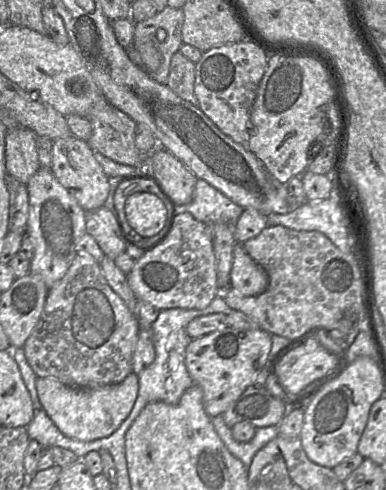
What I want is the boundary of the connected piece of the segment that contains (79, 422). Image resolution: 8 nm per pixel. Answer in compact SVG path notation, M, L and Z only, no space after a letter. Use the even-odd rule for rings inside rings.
M131 373L118 384L72 387L54 378L37 376L36 390L43 409L65 436L89 442L109 437L128 417L138 396L139 378Z

